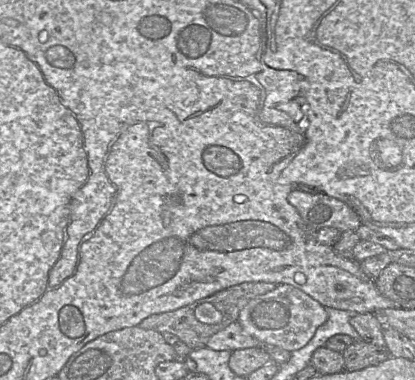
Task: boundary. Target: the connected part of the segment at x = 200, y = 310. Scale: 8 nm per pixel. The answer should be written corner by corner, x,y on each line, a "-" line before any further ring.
244,282
220,290
190,305
173,311
153,314
139,323
143,329
173,333
191,349
205,347
209,338
234,322
238,322
239,314
245,305
255,297
275,289
271,282

